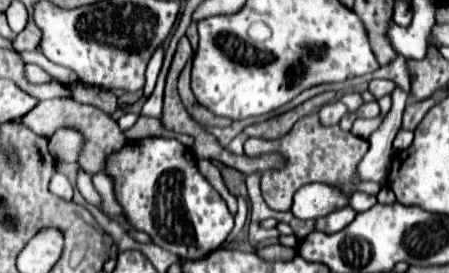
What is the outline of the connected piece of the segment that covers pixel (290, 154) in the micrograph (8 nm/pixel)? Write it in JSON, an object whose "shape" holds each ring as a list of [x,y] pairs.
{"shape":[[[309,114],[301,118],[295,128],[285,134],[279,140],[261,140],[261,138],[249,138],[245,142],[245,154],[247,156],[261,156],[261,154],[279,154],[283,158],[283,166],[277,170],[267,170],[261,174],[261,194],[265,204],[275,211],[288,211],[293,203],[293,196],[301,186],[323,182],[323,184],[335,184],[345,194],[365,192],[375,196],[379,192],[377,184],[363,182],[357,176],[357,164],[369,150],[367,140],[353,136],[351,132],[343,132],[339,126],[323,126],[317,118],[317,114]]]}

